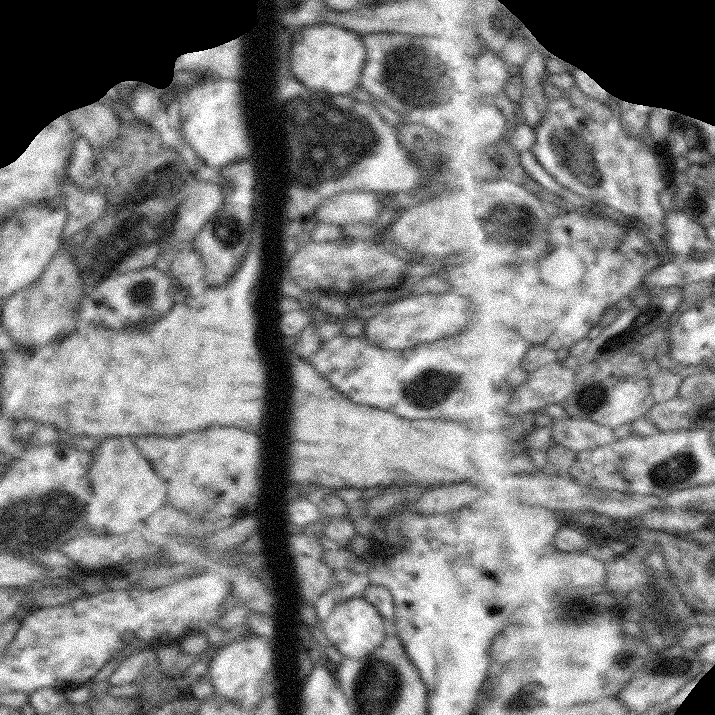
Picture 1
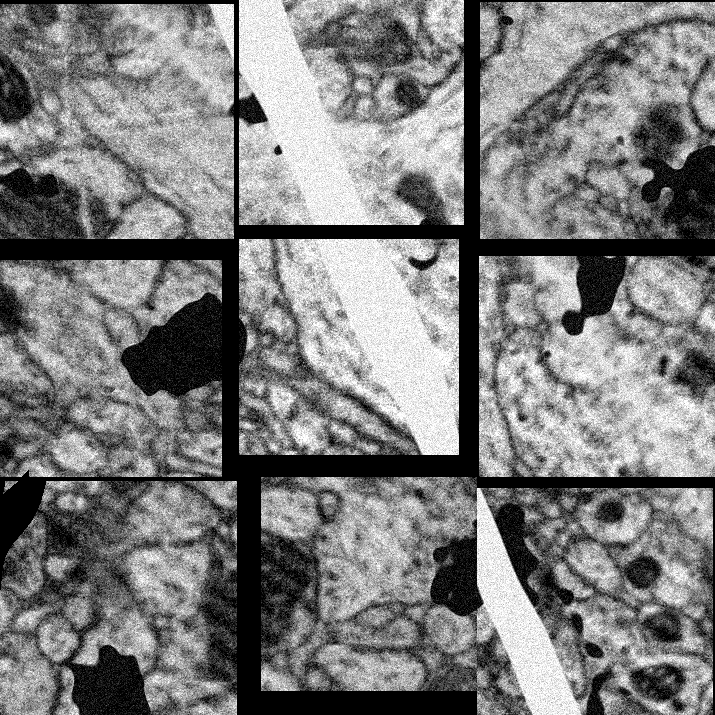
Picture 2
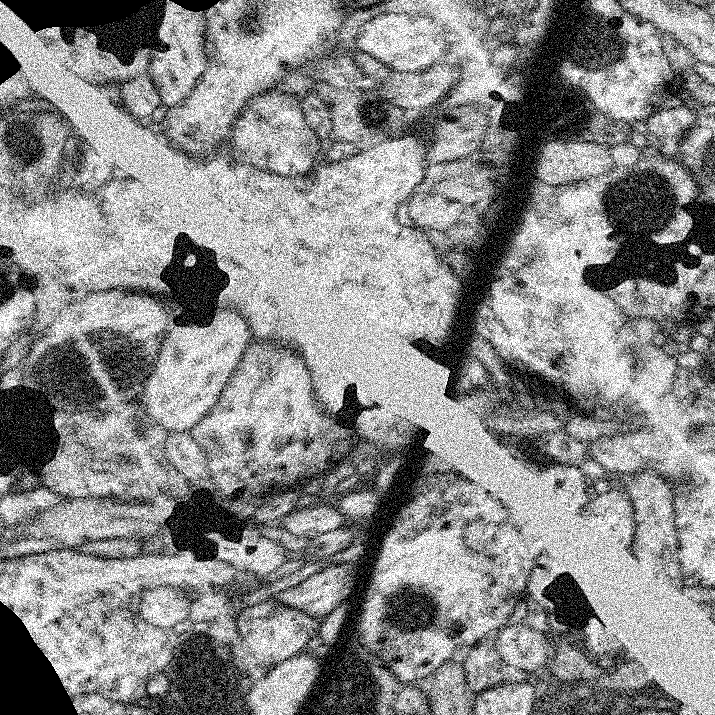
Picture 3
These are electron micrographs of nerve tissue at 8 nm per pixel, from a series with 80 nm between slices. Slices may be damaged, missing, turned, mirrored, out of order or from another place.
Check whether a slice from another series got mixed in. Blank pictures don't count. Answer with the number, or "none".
none

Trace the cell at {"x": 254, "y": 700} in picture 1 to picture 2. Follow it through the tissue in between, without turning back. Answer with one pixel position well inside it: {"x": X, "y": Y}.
{"x": 81, "y": 451}

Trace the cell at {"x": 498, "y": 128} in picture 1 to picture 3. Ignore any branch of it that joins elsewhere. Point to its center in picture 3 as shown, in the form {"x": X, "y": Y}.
{"x": 669, "y": 125}

